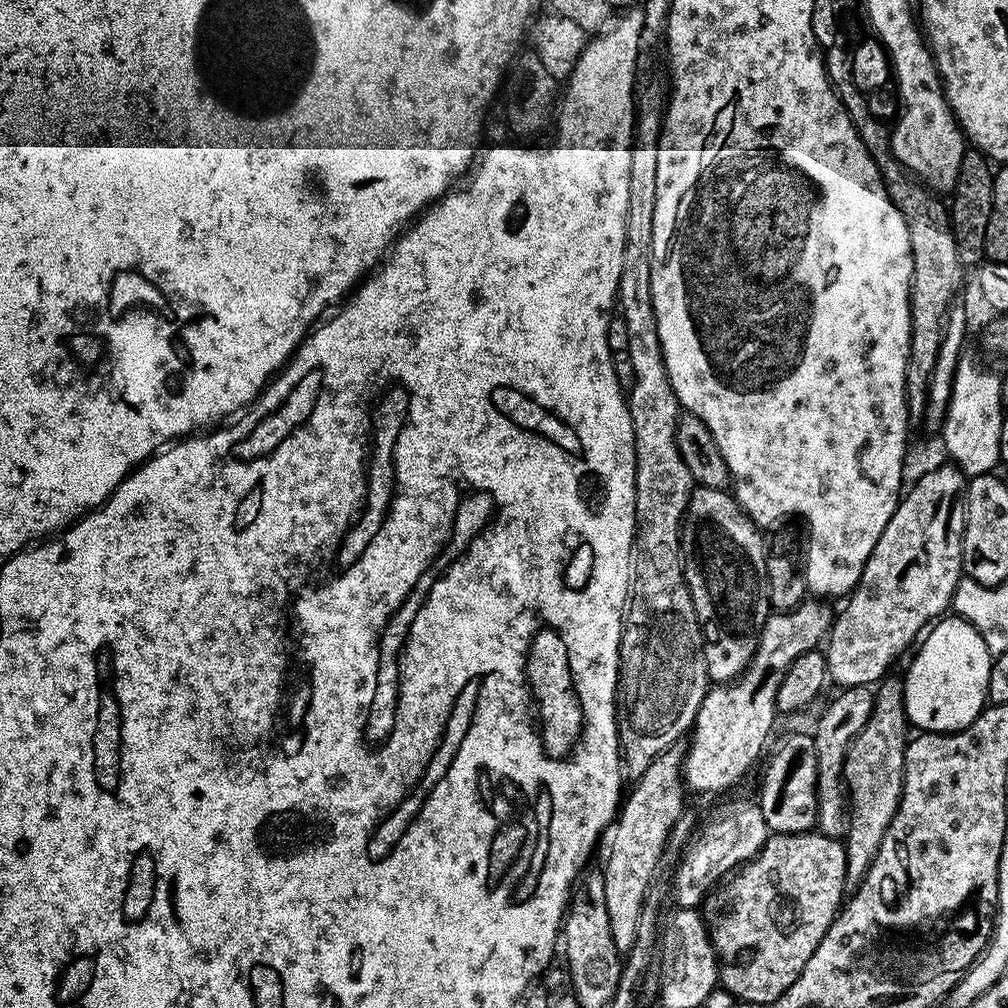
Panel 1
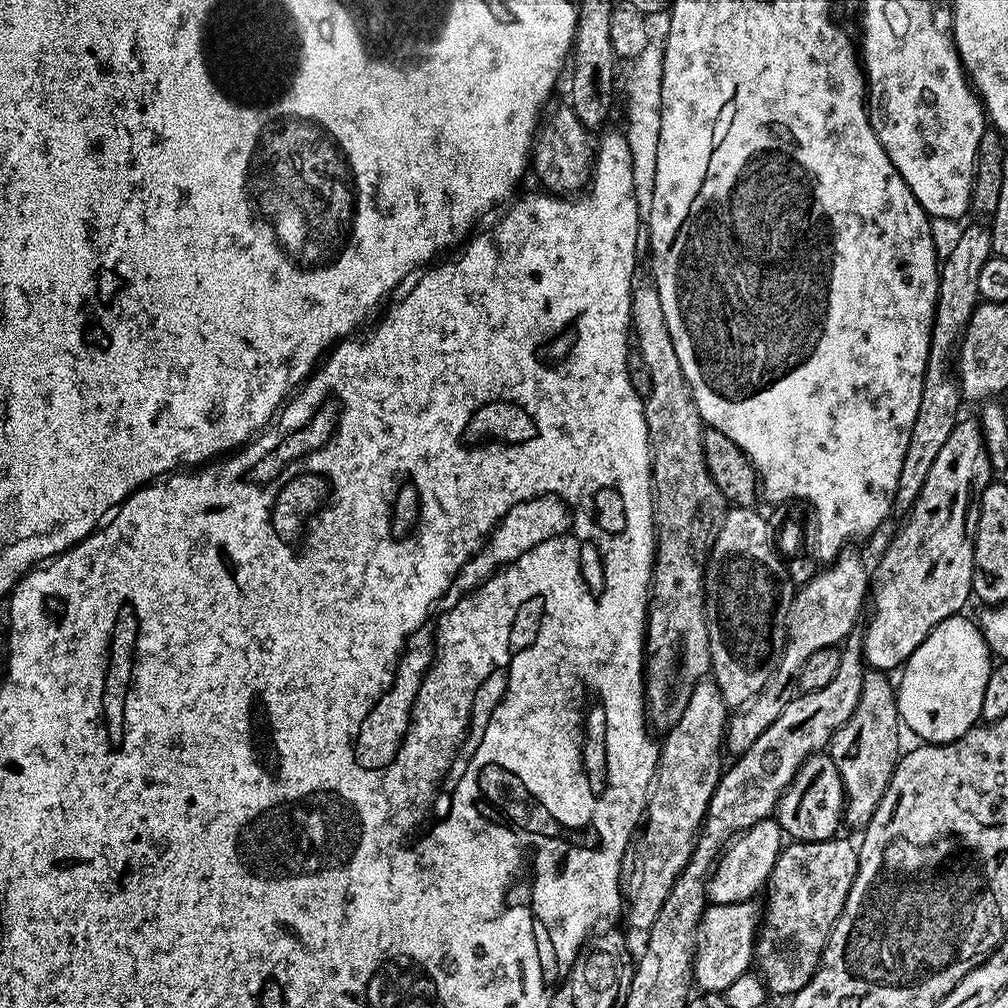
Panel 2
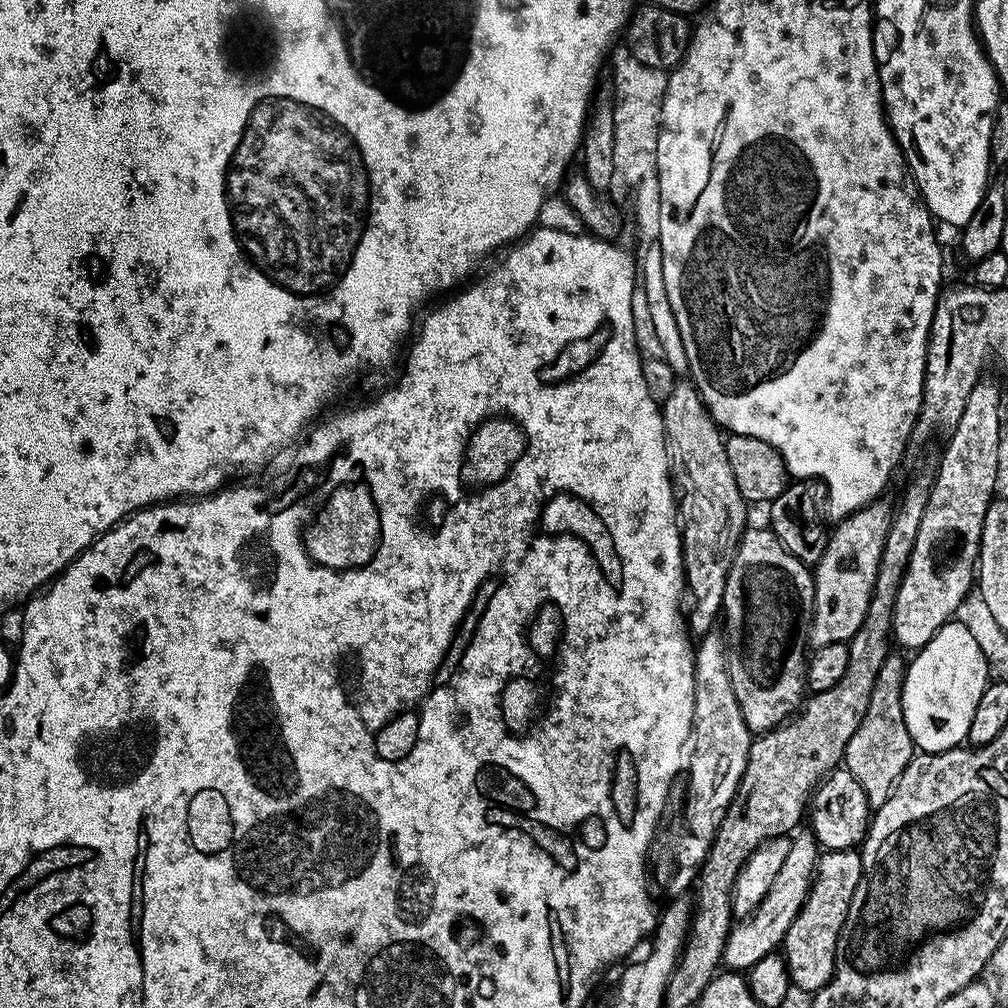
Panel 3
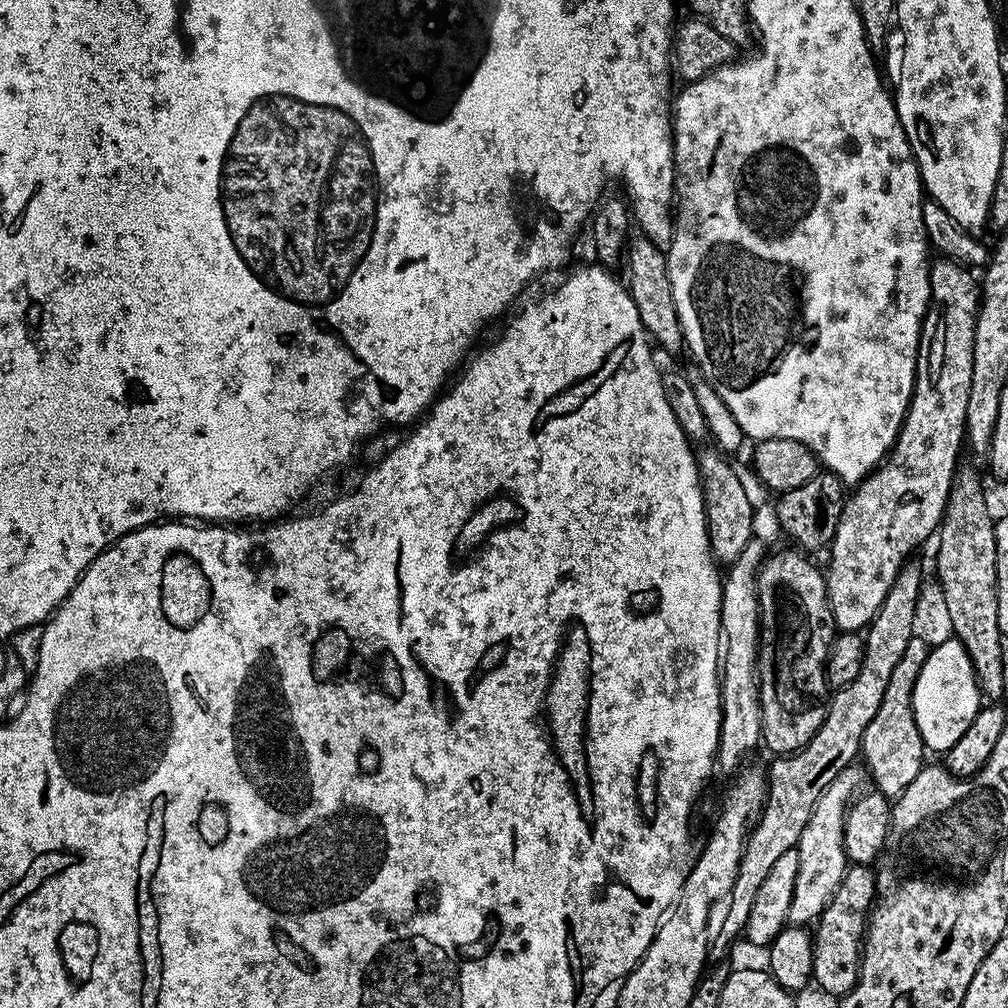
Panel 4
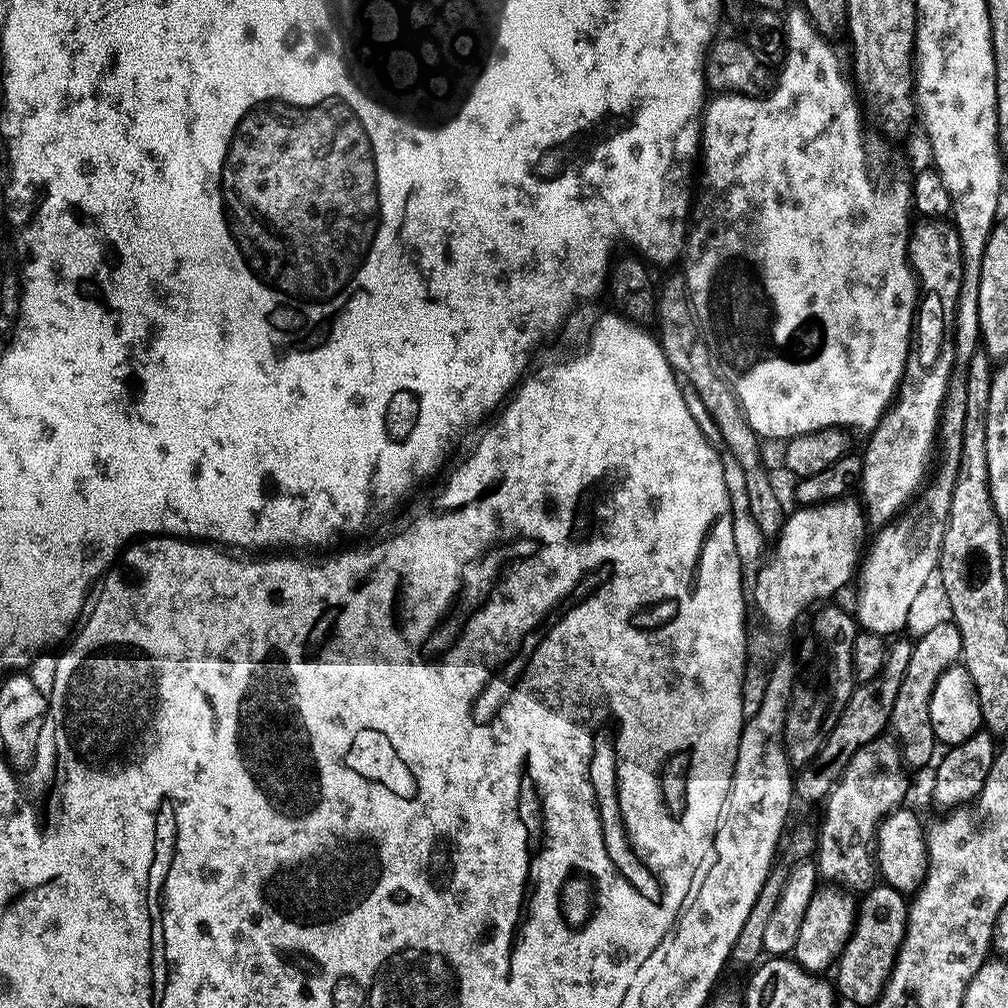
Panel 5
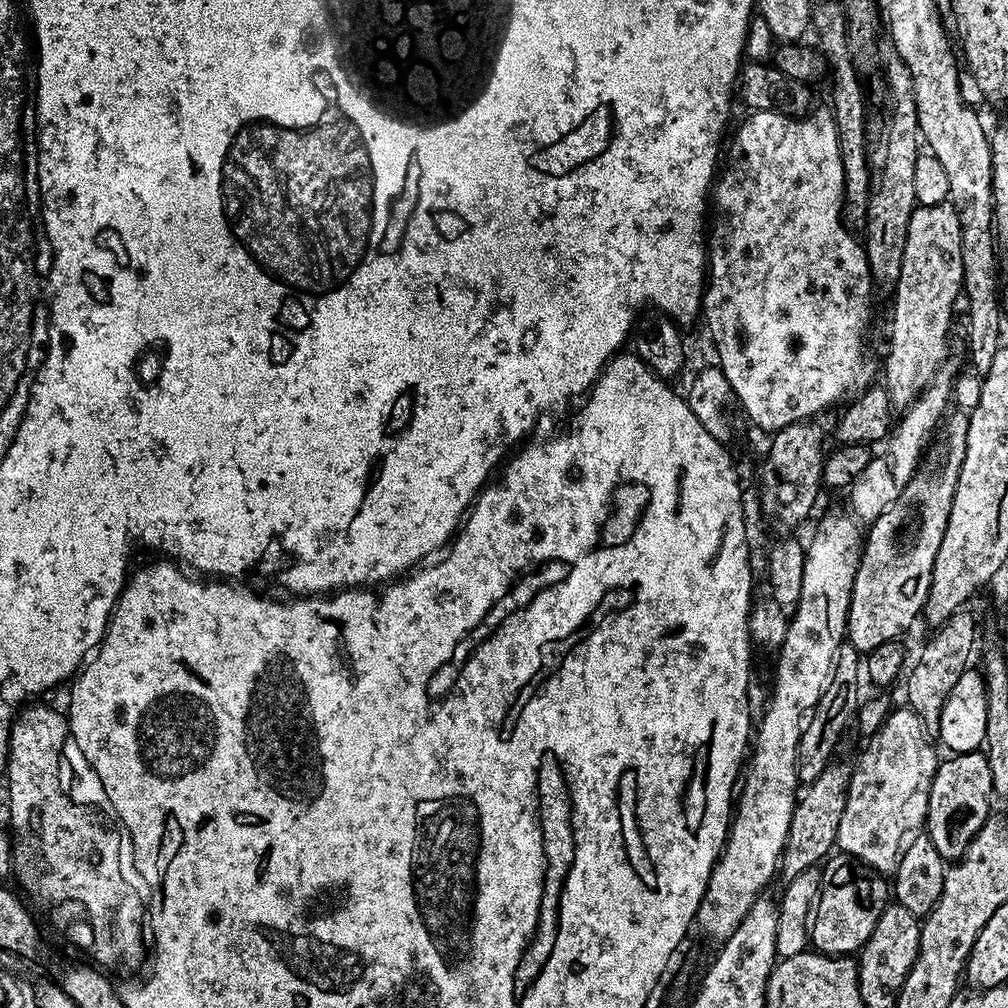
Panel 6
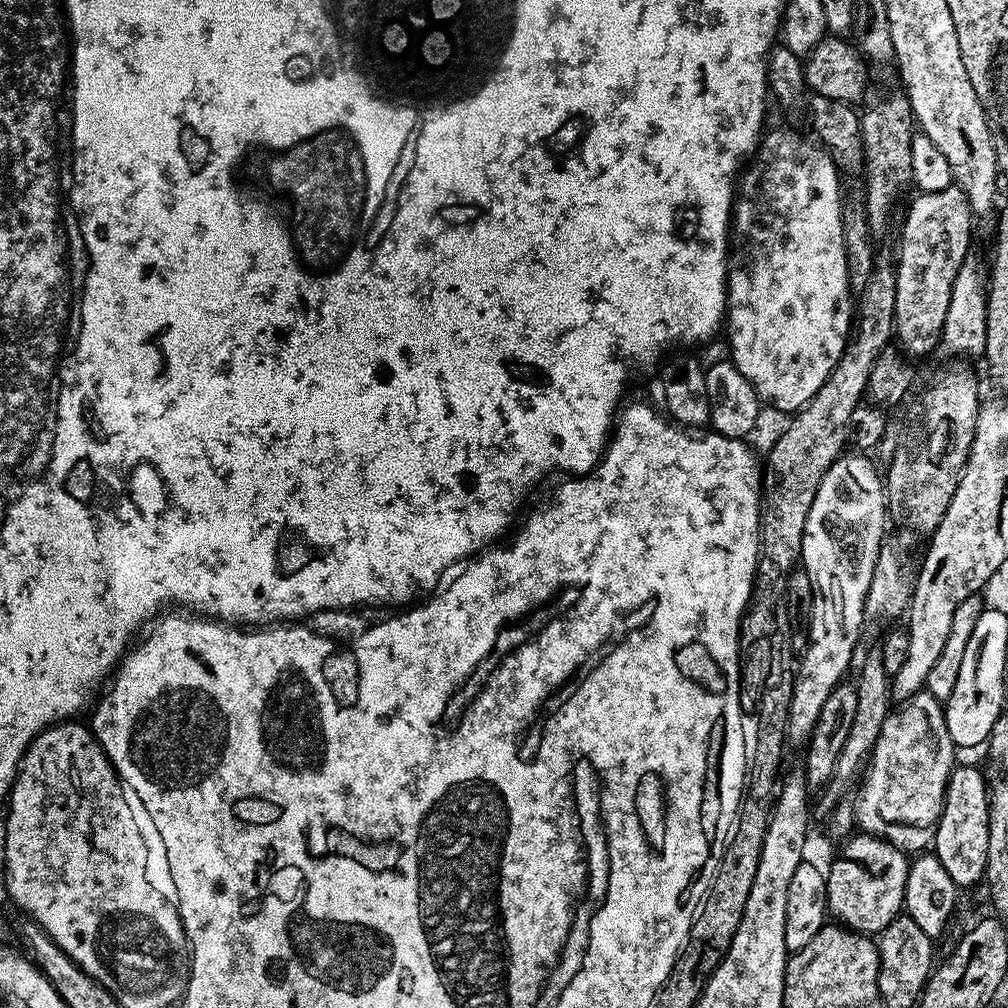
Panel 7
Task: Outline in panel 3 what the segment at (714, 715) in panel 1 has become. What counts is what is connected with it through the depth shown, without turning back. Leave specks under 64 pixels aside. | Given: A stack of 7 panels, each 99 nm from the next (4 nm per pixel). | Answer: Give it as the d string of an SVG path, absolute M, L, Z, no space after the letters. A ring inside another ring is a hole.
M883 499L875 500L831 529L826 550L814 565L814 610L812 626L808 630L808 643L812 648L851 640L858 626L862 626L862 618L866 618L866 608L870 606L878 578L878 564L882 562L882 548L886 546L886 534L892 521L893 509L884 503Z

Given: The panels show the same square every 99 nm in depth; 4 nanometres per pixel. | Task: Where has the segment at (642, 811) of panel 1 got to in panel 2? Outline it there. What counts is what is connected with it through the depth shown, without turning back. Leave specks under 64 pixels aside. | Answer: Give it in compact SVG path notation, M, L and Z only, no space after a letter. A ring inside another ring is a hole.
M708 678L697 684L694 694L690 694L690 702L686 702L686 710L682 710L682 718L673 728L667 729L665 740L660 744L660 758L656 761L656 779L648 793L646 815L642 821L644 837L640 840L640 849L636 857L631 857L626 868L626 916L632 928L647 930L652 927L658 910L662 910L662 902L670 894L678 874L686 866L692 853L692 844L700 825L704 823L704 815L708 809L710 798L720 781L722 763L720 764L720 748L726 744L726 729L730 719L730 709L725 704L718 686Z

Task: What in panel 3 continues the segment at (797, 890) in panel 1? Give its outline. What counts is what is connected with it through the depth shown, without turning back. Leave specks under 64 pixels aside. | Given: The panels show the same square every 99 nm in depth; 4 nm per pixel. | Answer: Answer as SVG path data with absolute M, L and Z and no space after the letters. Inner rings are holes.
M846 848L828 850L817 859L816 875L808 889L808 897L800 913L786 930L782 955L788 964L788 979L807 994L815 994L832 980L836 969L836 947L846 914L850 910L850 898L858 890L862 878L860 852Z

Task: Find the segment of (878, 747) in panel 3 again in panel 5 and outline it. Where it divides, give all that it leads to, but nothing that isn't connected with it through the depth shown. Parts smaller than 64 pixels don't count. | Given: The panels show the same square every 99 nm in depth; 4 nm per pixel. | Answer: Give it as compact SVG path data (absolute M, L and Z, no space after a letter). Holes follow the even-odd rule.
M945 622L927 630L926 634L915 637L914 644L912 653L906 656L904 677L898 686L898 696L894 698L890 721L891 735L898 741L903 763L909 769L924 768L928 763L933 763L932 751L938 748L938 741L932 733L932 723L928 717L928 699L940 674L960 660L962 638L955 624Z

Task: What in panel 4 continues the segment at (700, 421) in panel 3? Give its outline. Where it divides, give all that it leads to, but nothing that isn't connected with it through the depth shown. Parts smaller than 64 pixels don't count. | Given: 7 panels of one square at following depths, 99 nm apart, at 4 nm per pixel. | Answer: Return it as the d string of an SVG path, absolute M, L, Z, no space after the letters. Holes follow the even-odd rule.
M719 451L700 452L700 483L704 490L704 513L708 519L708 537L712 543L712 555L721 565L731 565L742 554L748 541L753 539L752 500L740 481L740 476L724 461Z

